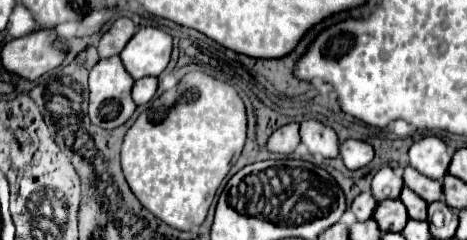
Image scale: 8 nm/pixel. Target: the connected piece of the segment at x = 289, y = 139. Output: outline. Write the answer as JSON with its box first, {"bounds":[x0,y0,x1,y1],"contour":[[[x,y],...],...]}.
{"bounds":[267,122,301,154],"contour":[[[293,122],[293,124],[287,124],[273,132],[273,136],[267,142],[267,148],[271,152],[279,152],[279,154],[293,154],[299,142],[301,142],[299,124]]]}

